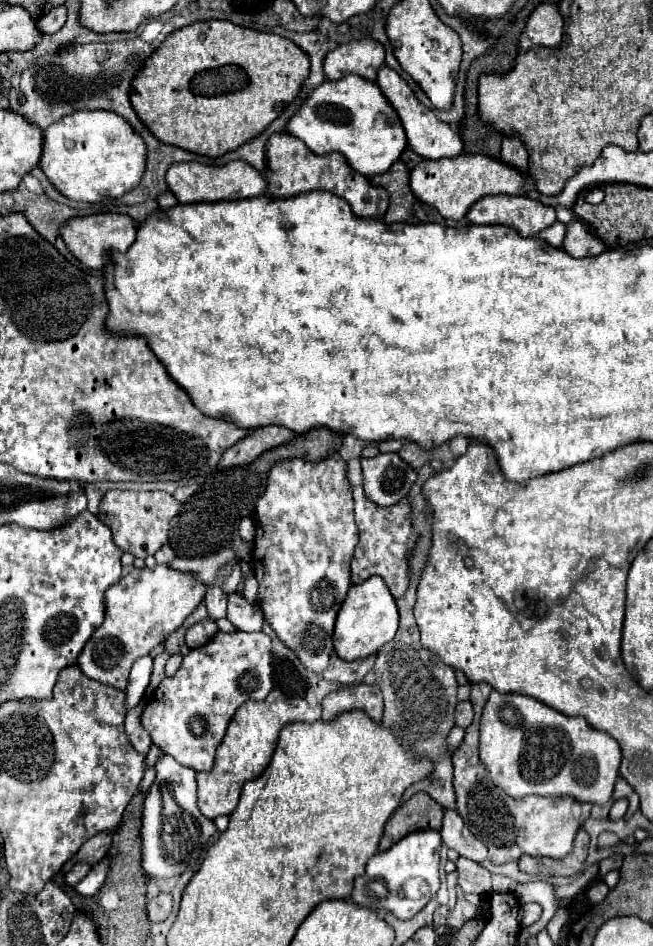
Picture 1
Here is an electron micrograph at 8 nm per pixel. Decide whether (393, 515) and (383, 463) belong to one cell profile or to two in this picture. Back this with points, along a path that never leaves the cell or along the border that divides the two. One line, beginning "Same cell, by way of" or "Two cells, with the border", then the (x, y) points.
Two cells, with the border (361, 458), (362, 488), (366, 498), (369, 498), (376, 506), (388, 507), (401, 502), (407, 497)

